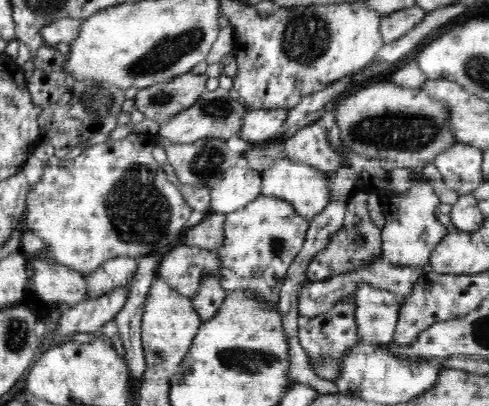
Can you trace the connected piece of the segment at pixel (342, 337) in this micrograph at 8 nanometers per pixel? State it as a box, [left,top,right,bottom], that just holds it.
[298,292,359,382]

